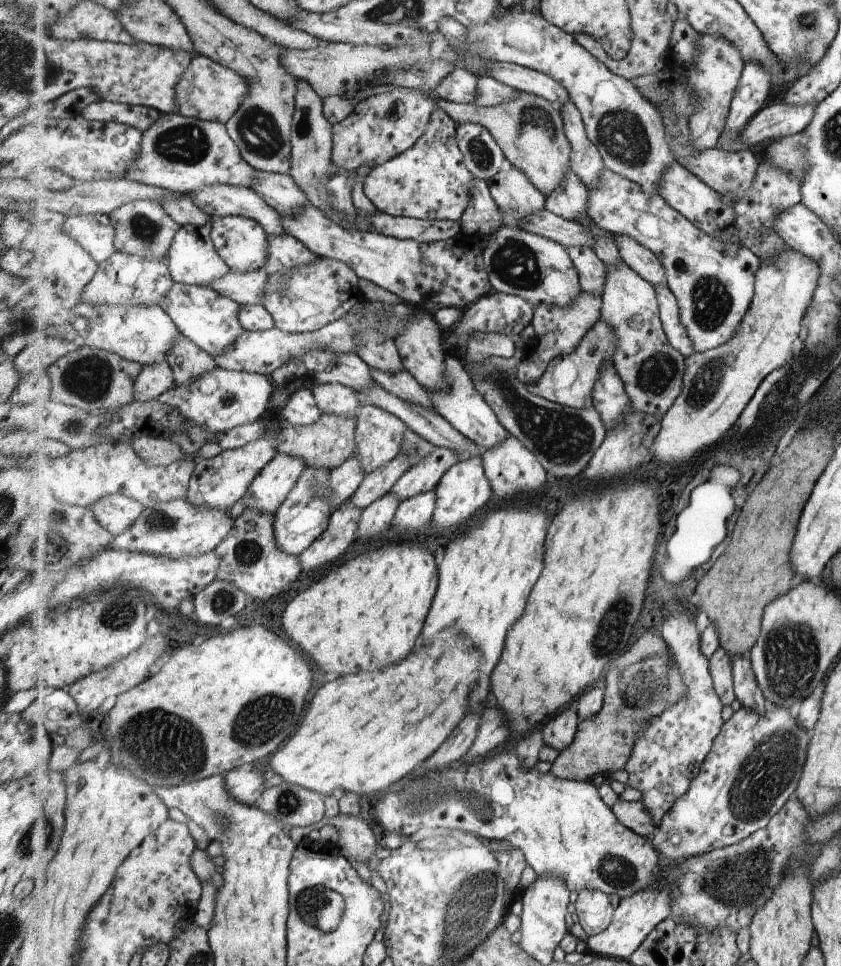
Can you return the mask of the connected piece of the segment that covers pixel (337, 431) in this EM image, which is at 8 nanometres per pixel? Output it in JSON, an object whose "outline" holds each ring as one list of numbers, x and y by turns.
{"outline":[[322,413,315,424,295,426,287,423,287,426,282,428,284,432,280,437,278,452,303,457,308,467,326,468,333,471,355,454,358,447,357,427,358,414,344,417,338,414]]}

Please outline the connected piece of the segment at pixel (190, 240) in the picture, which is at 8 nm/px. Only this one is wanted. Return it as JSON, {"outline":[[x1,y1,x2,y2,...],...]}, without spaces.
{"outline":[[213,218,207,224,201,226,187,225,175,235,174,242,168,252,168,260,171,274,175,282,190,285,211,284,214,280,225,276,229,271,229,265,219,256,212,239,214,229]]}

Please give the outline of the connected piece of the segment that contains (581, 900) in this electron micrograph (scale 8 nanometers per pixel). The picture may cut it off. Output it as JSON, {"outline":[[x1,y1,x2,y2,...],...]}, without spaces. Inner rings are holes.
{"outline":[[585,889,574,903,578,922,590,937,605,932,614,919,613,904,606,892]]}

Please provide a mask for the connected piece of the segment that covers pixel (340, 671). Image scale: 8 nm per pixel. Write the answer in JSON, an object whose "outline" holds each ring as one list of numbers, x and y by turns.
{"outline":[[410,542,385,544,381,548,369,549,369,552,358,554,353,560,345,562,311,588,301,592,285,610,283,628,289,638,303,648,317,666,339,676,351,676,359,672,371,672,387,668,407,658,423,632,425,618,433,604,439,586,439,568,435,556,429,548]]}

